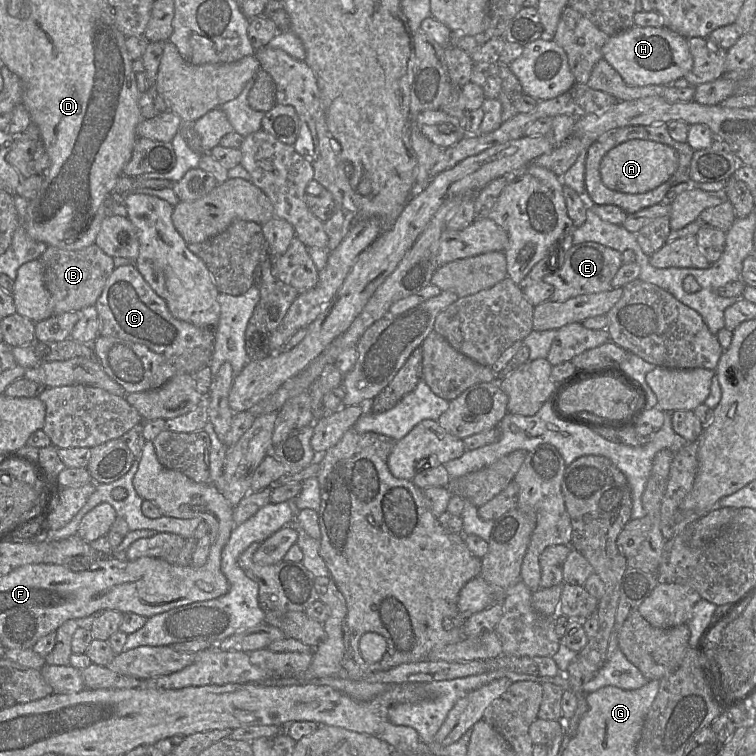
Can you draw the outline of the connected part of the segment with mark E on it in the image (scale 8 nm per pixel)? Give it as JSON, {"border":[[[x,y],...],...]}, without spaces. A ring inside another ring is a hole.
{"border":[[[583,242],[574,244],[566,252],[563,265],[542,280],[554,287],[550,301],[564,302],[576,296],[610,290],[612,279],[622,264],[622,253],[619,251],[596,242]]]}

